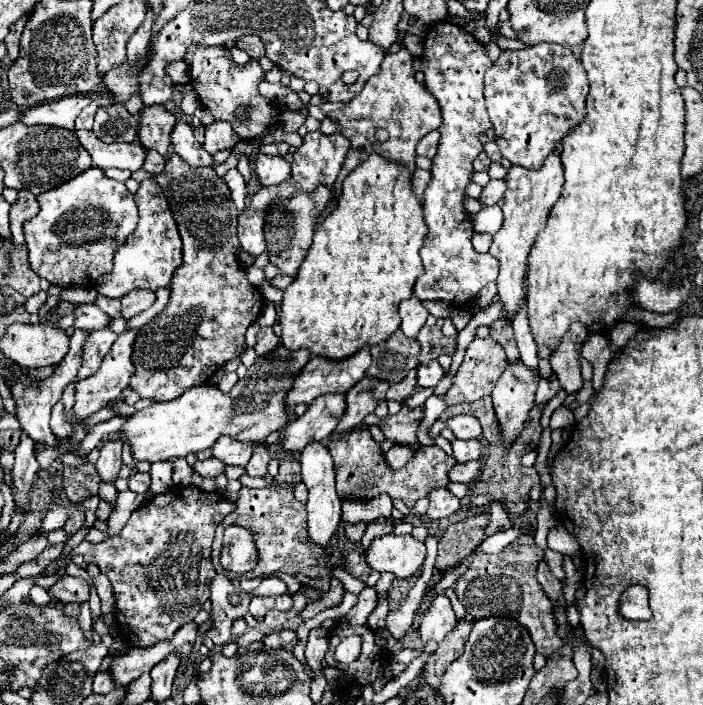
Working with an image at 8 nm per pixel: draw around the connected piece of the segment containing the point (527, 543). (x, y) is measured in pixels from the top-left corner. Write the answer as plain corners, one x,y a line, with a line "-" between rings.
521,536
513,540
501,554
473,554
473,562
467,572
455,582
455,594
465,606
467,614
473,618
487,616
511,616
519,620
535,642
537,652
551,656
561,646
561,636
557,634
553,604
545,596
541,584
537,584
537,564
543,560
543,550
535,544
533,536

